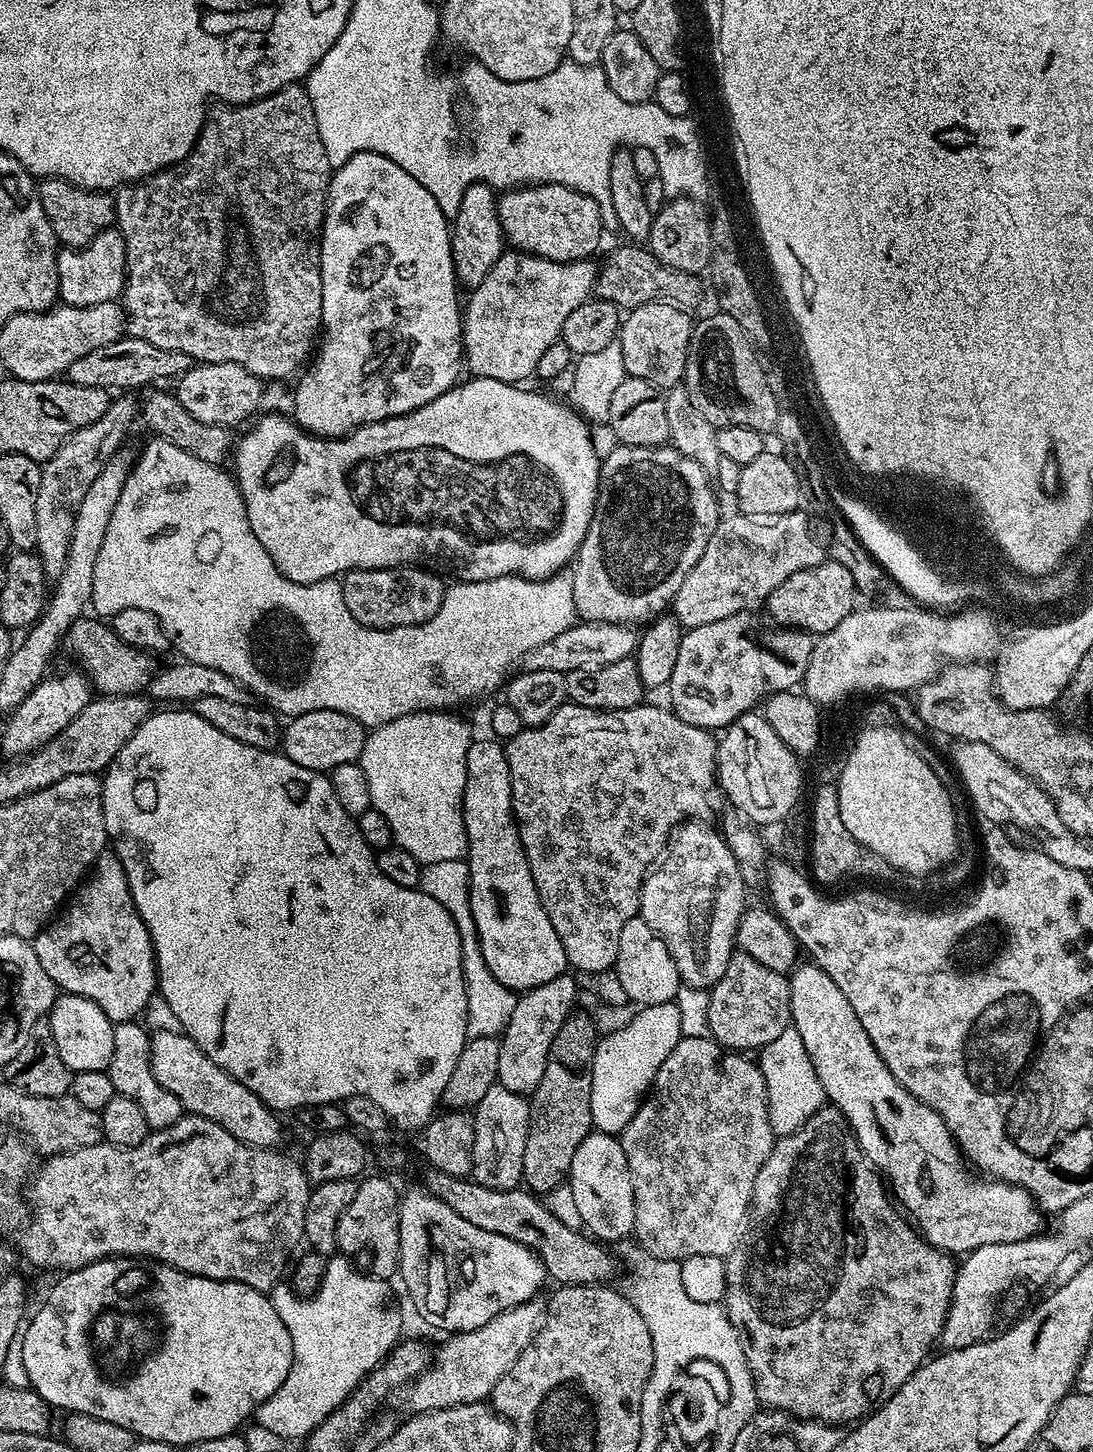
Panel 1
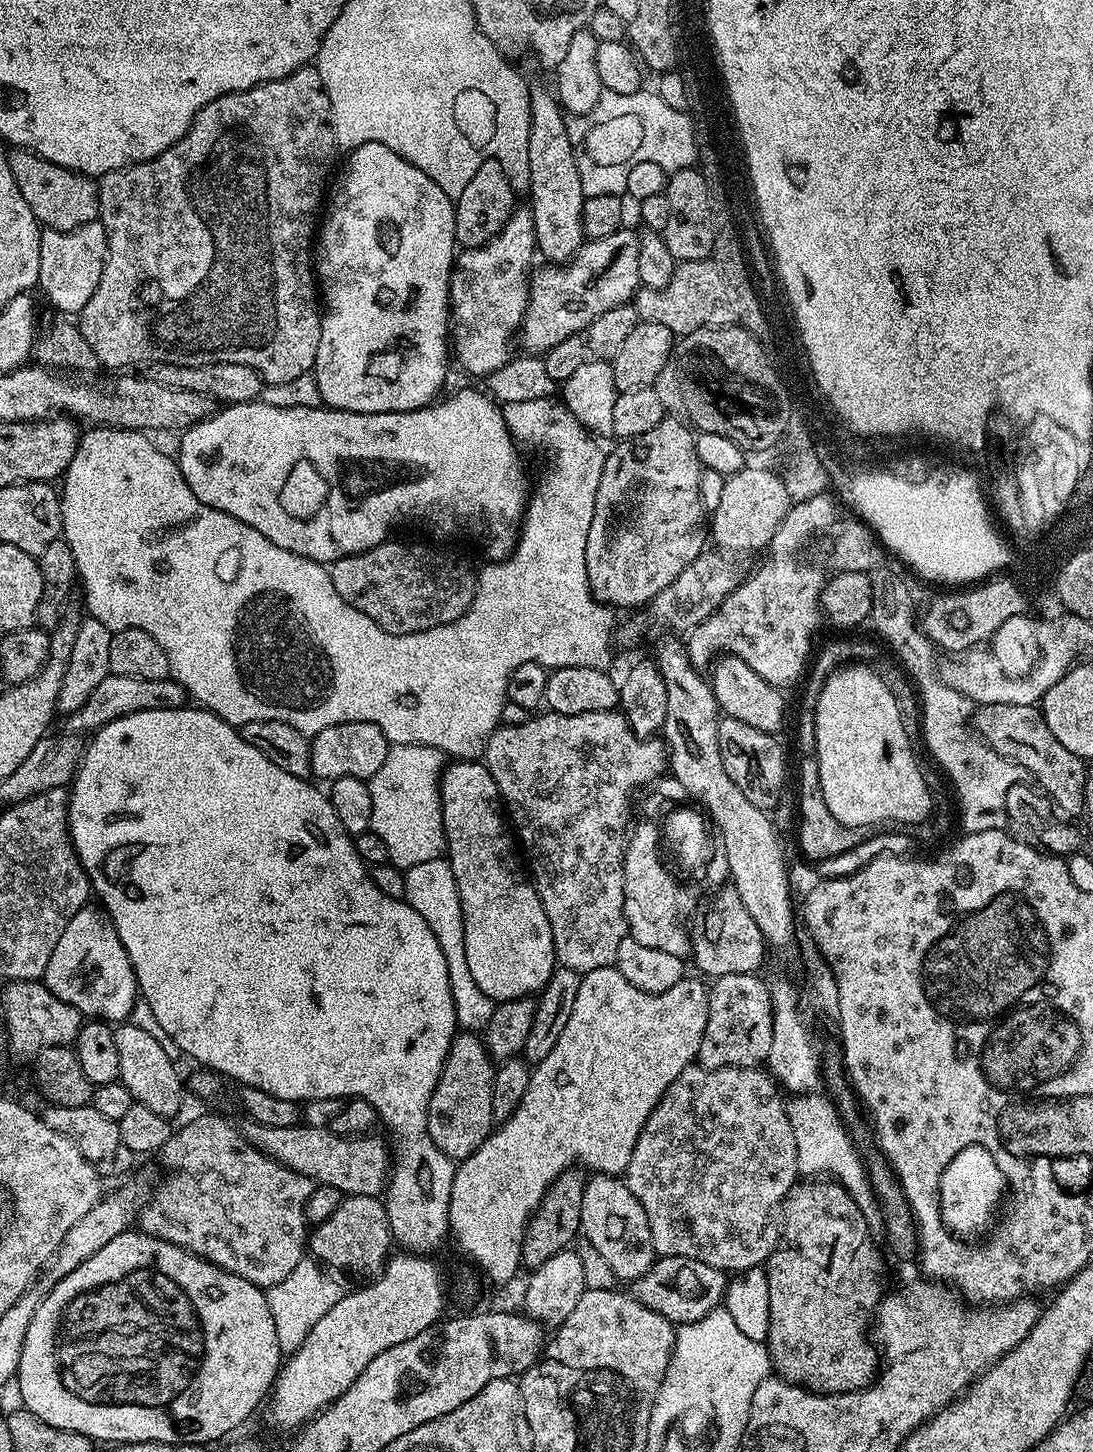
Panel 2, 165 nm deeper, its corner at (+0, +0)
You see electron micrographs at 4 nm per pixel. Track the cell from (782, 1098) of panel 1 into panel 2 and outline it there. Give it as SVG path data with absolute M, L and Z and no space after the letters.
M796 1094L791 1099L787 1101L786 1107L790 1130L794 1130L794 1150L798 1154L797 1173L804 1178L831 1178L840 1184L860 1207L860 1213L863 1214L869 1229L879 1229L882 1212L868 1183L866 1166L860 1162L860 1156L840 1121L842 1118L835 1103L824 1094Z

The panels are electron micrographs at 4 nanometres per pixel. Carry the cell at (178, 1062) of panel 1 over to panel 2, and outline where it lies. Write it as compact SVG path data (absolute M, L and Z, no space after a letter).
M303 1122L294 1126L262 1126L245 1123L242 1131L247 1140L271 1160L310 1178L316 1184L334 1186L344 1196L380 1196L390 1175L390 1148L376 1137L339 1136L329 1128L311 1128Z

